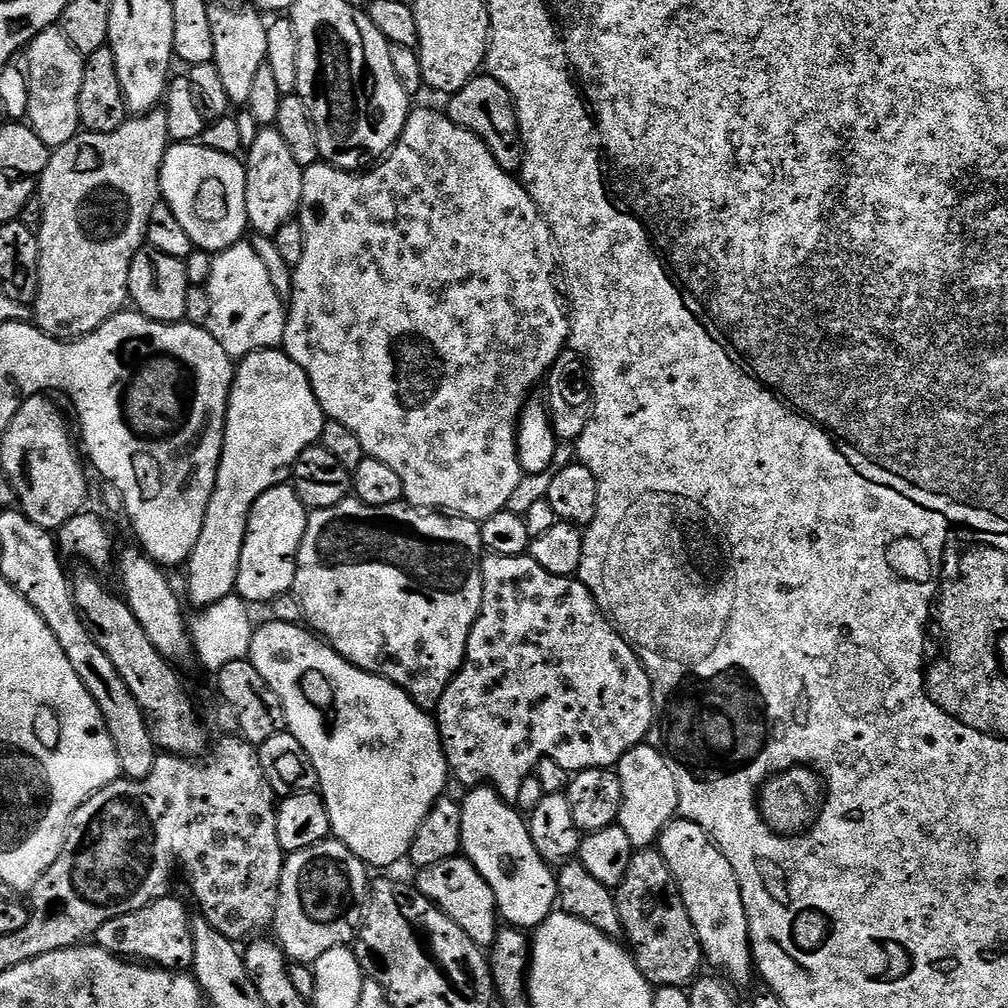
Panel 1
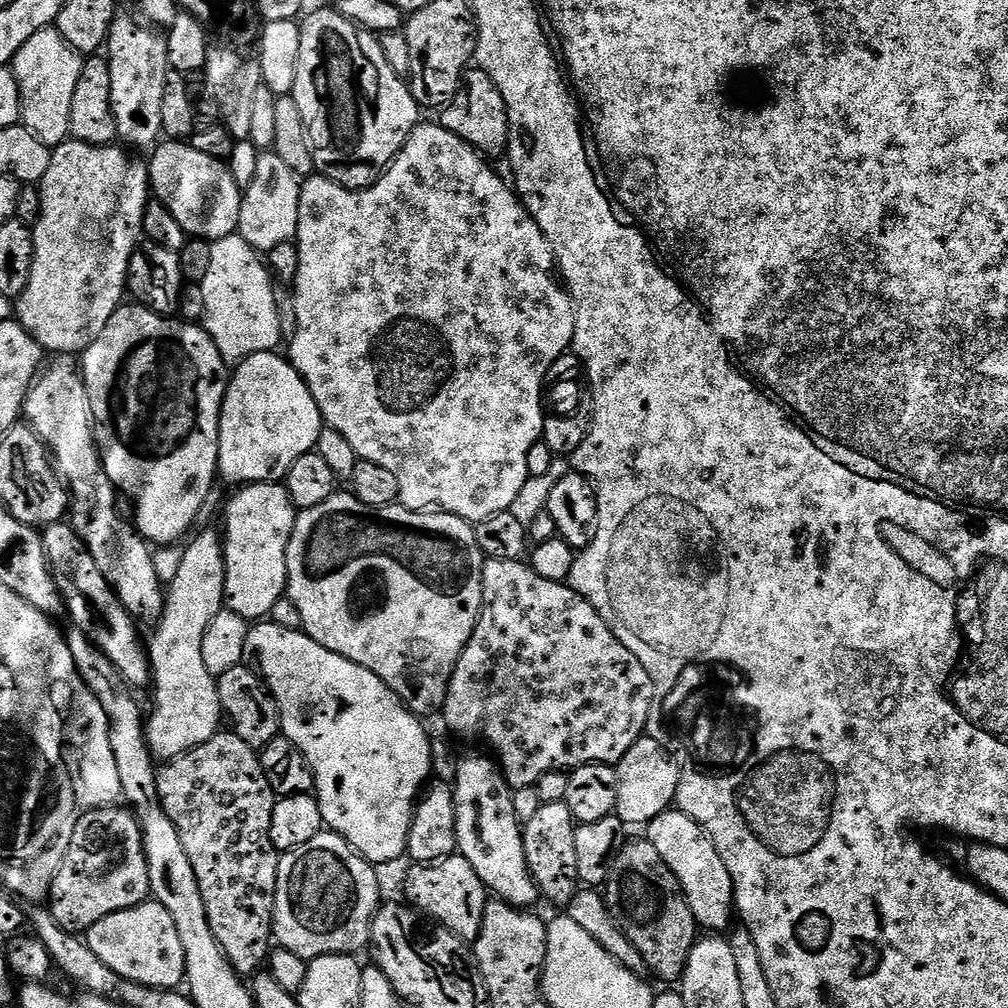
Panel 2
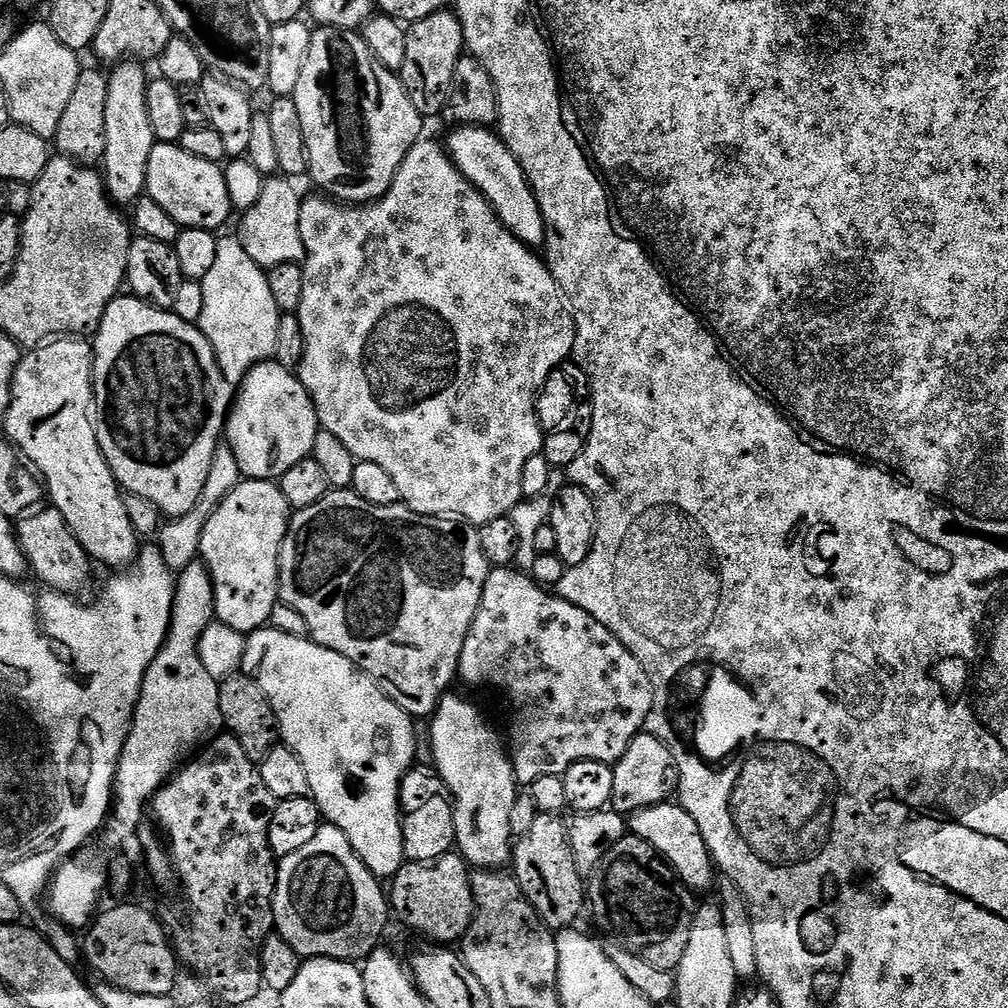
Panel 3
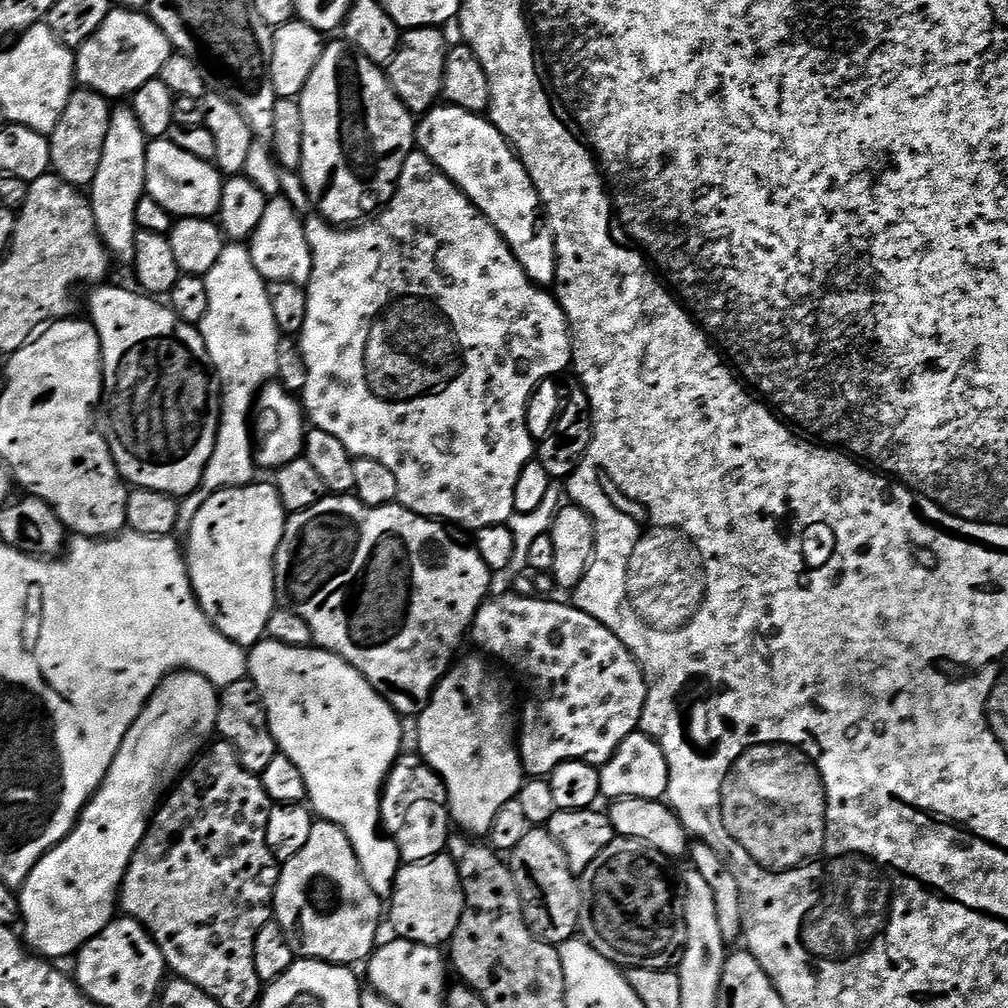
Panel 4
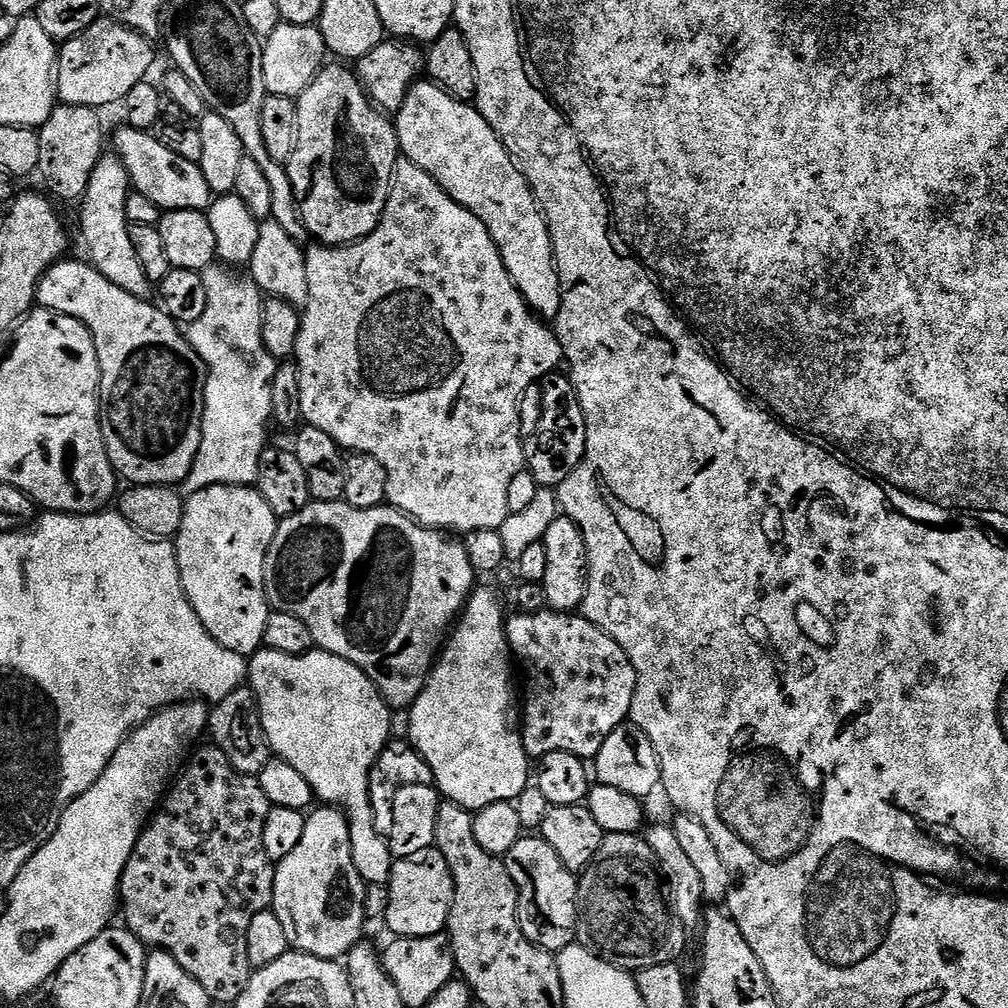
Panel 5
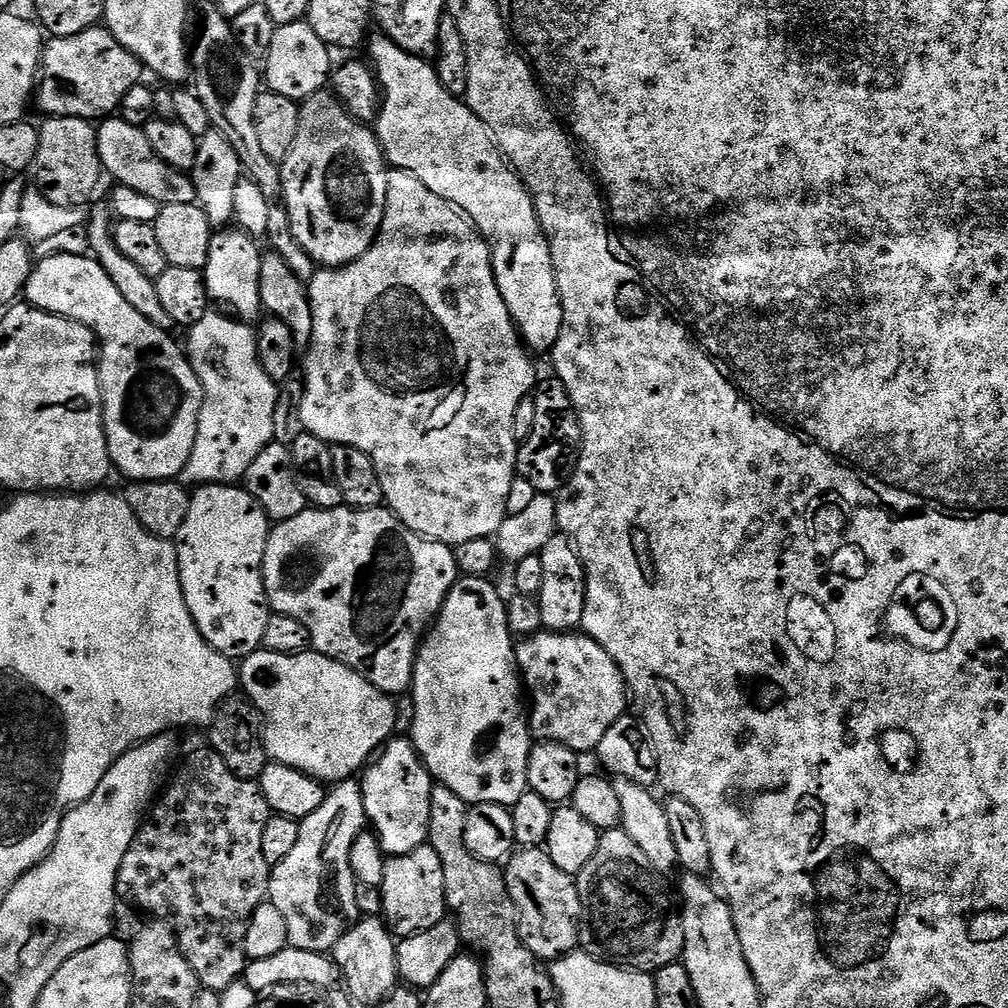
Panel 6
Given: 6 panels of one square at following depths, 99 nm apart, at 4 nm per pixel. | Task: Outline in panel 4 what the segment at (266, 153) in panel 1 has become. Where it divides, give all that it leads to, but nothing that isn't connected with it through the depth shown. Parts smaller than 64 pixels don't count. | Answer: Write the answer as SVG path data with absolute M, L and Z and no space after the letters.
M269 199L262 220L252 231L247 250L252 256L258 274L262 274L265 280L307 285L312 269L312 255L304 233L305 221L300 220L295 206L284 199Z

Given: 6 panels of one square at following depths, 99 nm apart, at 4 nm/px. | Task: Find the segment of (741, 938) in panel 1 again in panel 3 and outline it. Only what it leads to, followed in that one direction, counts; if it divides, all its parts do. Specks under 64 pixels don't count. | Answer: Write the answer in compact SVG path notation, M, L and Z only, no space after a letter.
M665 802L633 812L627 817L626 828L631 835L650 842L650 846L658 850L685 889L688 887L696 892L704 892L711 886L712 879L713 884L717 879L718 869L712 863L712 855L702 838L702 830L698 830L698 822L694 822L694 818L690 818L690 814L679 803Z

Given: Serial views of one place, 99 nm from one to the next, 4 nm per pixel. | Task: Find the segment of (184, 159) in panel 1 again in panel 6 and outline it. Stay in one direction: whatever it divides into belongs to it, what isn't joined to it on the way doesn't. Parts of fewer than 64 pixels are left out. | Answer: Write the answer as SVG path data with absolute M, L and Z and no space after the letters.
M108 118L99 125L96 137L100 167L107 175L109 172L116 179L115 183L119 187L138 190L138 194L146 194L146 198L154 198L154 202L162 206L196 203L196 191L191 175L178 171L174 166L162 162L162 158L155 156L143 128L136 128L122 118Z

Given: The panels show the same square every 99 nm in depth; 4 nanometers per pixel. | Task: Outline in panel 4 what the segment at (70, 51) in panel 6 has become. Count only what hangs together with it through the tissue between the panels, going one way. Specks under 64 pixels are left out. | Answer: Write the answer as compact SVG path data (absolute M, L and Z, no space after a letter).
M113 7L106 14L102 26L98 26L98 30L94 30L94 34L90 34L90 38L75 49L74 80L79 87L89 88L103 96L128 98L146 86L146 82L157 79L162 66L166 66L166 58L173 54L172 43L147 11Z

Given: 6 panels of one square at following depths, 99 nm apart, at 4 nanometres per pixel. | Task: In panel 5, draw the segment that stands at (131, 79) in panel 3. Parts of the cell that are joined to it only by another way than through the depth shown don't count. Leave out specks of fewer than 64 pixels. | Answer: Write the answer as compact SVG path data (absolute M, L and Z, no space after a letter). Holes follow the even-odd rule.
M105 154L90 180L90 186L84 192L80 208L80 228L84 231L84 240L88 243L88 252L92 267L96 268L114 286L126 290L141 298L153 295L154 284L148 278L148 269L140 261L132 241L132 230L126 214L126 202L130 195L128 172L119 155ZM112 155L112 156L111 156ZM84 204L84 205L83 205Z

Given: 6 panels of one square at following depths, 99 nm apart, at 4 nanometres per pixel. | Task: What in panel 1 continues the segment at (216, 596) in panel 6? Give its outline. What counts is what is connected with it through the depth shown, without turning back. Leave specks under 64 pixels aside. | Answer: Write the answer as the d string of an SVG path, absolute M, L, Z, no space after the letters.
M285 482L266 490L248 515L246 542L242 542L242 558L238 566L235 595L249 605L267 605L274 598L289 595L296 583L296 555L306 534L309 509L298 498L291 483Z

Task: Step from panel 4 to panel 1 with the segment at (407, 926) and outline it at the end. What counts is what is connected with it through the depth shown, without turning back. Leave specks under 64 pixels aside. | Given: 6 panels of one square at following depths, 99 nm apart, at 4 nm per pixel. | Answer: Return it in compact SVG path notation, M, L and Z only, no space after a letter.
M467 858L443 860L429 868L419 869L420 877L414 880L414 887L421 892L432 904L438 905L442 914L446 914L455 924L462 926L466 938L474 942L481 950L491 949L496 941L498 931L498 909L494 890L478 874L476 867Z

